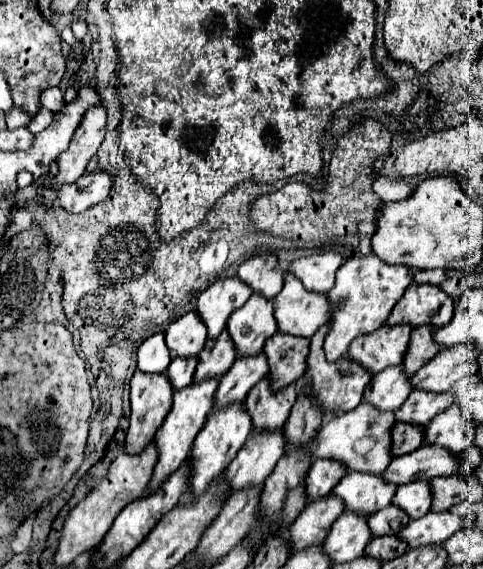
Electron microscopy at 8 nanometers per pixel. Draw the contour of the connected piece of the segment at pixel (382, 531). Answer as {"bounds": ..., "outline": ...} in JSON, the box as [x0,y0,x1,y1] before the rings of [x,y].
{"bounds":[367,504,409,536],"outline":[[[389,504],[389,506],[385,506],[385,510],[371,514],[367,522],[369,522],[373,536],[385,536],[385,534],[397,534],[397,518],[399,518],[399,532],[401,532],[407,526],[409,516],[405,516],[403,510],[397,510],[397,506]]]}

